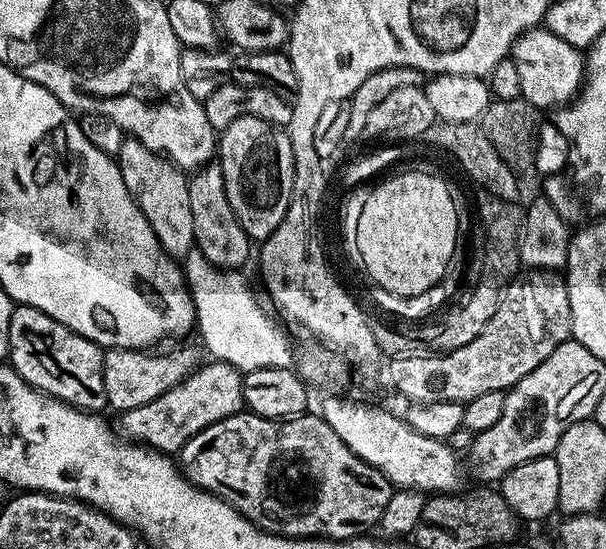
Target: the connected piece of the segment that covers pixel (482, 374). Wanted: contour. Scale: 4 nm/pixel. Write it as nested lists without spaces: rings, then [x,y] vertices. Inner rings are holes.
[[[533,270],[526,278],[519,277],[506,285],[495,316],[469,344],[445,353],[408,353],[388,363],[387,374],[389,370],[394,388],[405,397],[402,399],[422,404],[464,404],[483,396],[483,392],[507,392],[523,376],[535,372],[559,344],[570,341],[571,300],[564,277],[552,270]]]

